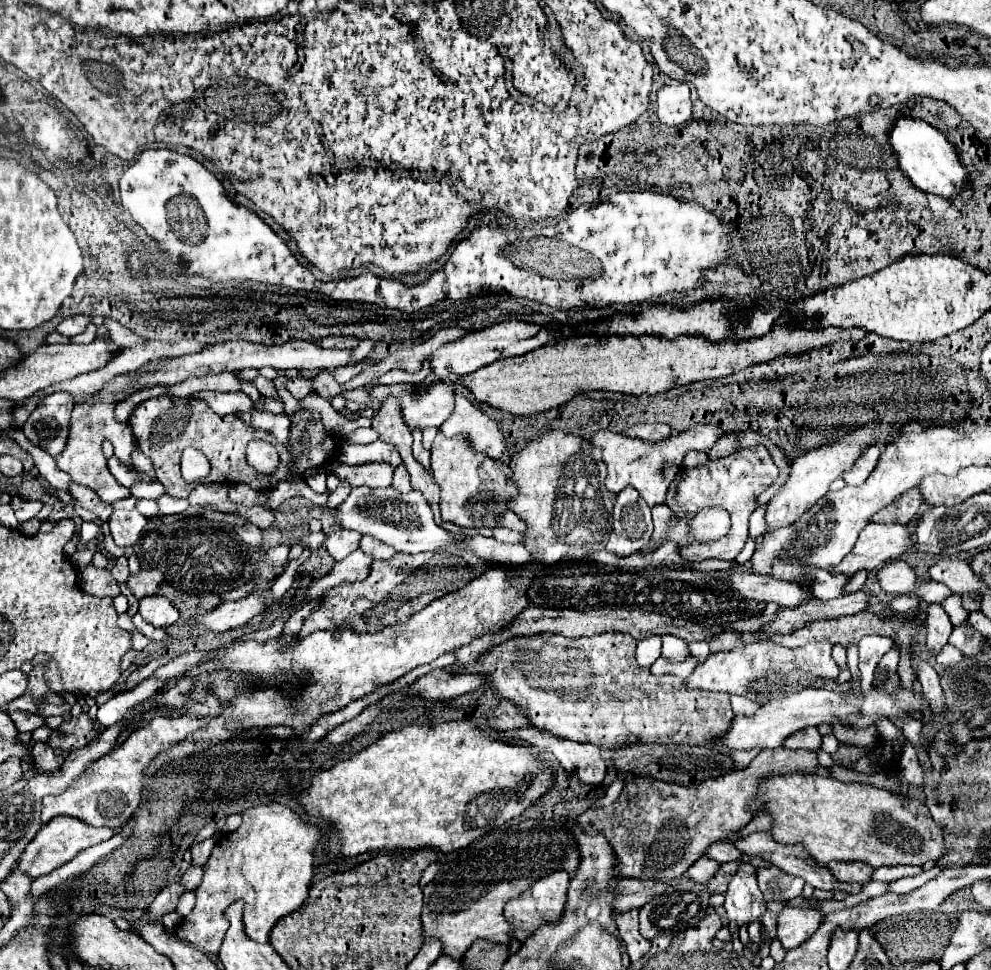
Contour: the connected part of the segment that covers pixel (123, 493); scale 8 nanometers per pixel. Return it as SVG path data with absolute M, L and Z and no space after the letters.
M136 369L136 371L126 371L126 373L120 373L116 377L112 377L110 381L104 383L104 387L92 395L90 399L84 399L84 401L76 401L74 403L74 409L72 409L72 423L70 423L70 439L68 439L68 445L66 445L66 451L62 455L58 455L56 463L62 471L66 471L74 483L80 483L80 485L86 485L86 487L92 487L98 497L106 503L112 503L112 501L118 501L118 499L126 499L130 497L130 489L128 487L122 487L114 477L112 473L108 471L108 465L106 465L106 457L100 449L100 443L104 437L104 427L114 427L112 431L118 433L128 433L128 425L126 423L118 423L114 419L114 407L116 407L116 395L122 393L122 391L128 391L130 387L136 387L142 377L148 377L148 371L146 369Z

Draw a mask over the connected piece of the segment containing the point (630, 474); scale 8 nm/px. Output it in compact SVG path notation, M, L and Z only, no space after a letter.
M698 423L686 431L682 431L680 435L650 443L650 441L642 441L642 439L630 439L622 433L612 433L612 431L598 431L590 437L590 441L594 445L600 445L604 455L604 463L608 465L608 477L606 477L606 487L612 493L618 493L622 487L632 485L640 491L640 495L646 499L646 503L650 507L664 503L668 485L672 483L674 475L680 471L680 463L686 451L690 449L698 449L698 451L710 451L712 445L724 435L724 431L720 429L720 425L714 423Z

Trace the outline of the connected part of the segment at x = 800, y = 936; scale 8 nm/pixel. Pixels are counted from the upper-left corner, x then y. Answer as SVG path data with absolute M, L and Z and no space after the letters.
M784 907L778 913L778 941L786 951L802 945L822 923L822 913Z

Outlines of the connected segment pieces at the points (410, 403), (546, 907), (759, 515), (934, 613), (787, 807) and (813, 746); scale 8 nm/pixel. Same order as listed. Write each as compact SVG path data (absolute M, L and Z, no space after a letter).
M404 383L376 385L372 389L376 401L386 399L386 395L390 393L400 399L408 427L440 427L454 413L454 387L446 383L432 385L418 397L410 397L408 393L404 393Z
M556 871L538 879L526 895L512 899L506 905L506 917L514 923L514 937L518 941L524 943L542 925L560 921L568 885L570 875L566 875L566 871Z
M760 505L760 507L752 513L752 517L750 517L750 537L758 537L758 535L764 535L764 533L766 533L764 515L766 515L766 505Z
M930 603L926 609L926 619L924 619L924 629L926 629L926 647L938 655L942 651L942 647L948 643L950 631L952 631L952 623L948 613L944 611L944 607L940 603Z
M778 775L768 779L762 787L760 787L760 801L752 801L752 811L768 811L774 815L774 827L770 829L770 833L774 835L774 839L778 839L780 843L798 843L802 841L804 847L808 849L808 853L822 865L826 865L830 859L836 861L862 861L872 865L874 869L882 867L882 865L924 865L927 861L938 861L944 853L946 853L946 839L944 839L944 829L932 821L926 805L910 795L902 795L902 793L890 793L886 789L878 789L872 785L862 785L862 783L842 783L838 779L830 779L830 777L822 777L822 775Z
M806 727L806 729L790 735L790 739L786 739L784 747L816 751L816 749L820 749L820 743L822 743L822 735L820 735L818 727Z

